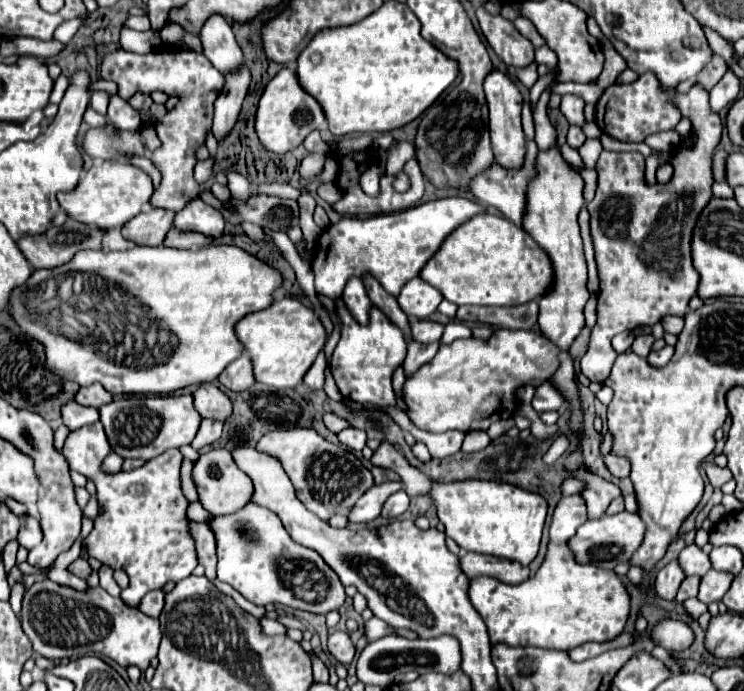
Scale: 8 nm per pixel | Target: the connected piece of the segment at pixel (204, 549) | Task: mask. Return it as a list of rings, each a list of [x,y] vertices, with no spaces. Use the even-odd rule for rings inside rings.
[[[192,522],[194,530],[194,540],[198,546],[198,562],[206,568],[206,578],[216,580],[216,538],[214,532],[206,524]]]

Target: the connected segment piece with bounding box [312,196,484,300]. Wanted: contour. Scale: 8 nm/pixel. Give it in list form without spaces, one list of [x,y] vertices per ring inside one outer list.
[[[442,198],[426,202],[396,214],[380,214],[372,218],[342,218],[336,224],[330,224],[322,230],[312,258],[314,286],[316,294],[328,296],[330,300],[340,300],[342,290],[350,278],[364,278],[366,274],[374,276],[382,288],[398,296],[402,286],[418,276],[422,266],[434,250],[442,244],[442,238],[450,234],[458,224],[470,220],[472,216],[484,212],[484,206],[468,198]]]

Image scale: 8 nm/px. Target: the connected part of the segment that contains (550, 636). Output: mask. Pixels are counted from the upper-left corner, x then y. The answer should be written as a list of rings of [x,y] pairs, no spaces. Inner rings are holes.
[[[580,496],[560,498],[550,522],[550,542],[538,572],[522,584],[504,584],[494,578],[470,582],[470,602],[482,616],[492,644],[540,646],[572,650],[584,642],[608,642],[624,632],[630,616],[630,592],[614,570],[580,564],[568,540],[586,522],[586,504]]]

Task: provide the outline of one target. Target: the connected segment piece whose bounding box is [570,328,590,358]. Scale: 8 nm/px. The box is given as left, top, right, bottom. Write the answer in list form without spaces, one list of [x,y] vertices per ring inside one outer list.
[[[584,328],[584,330],[582,330],[582,334],[574,340],[574,344],[572,344],[572,348],[570,348],[570,356],[572,356],[572,358],[582,358],[582,354],[586,352],[588,336],[590,336],[590,330],[588,330],[588,328]]]

